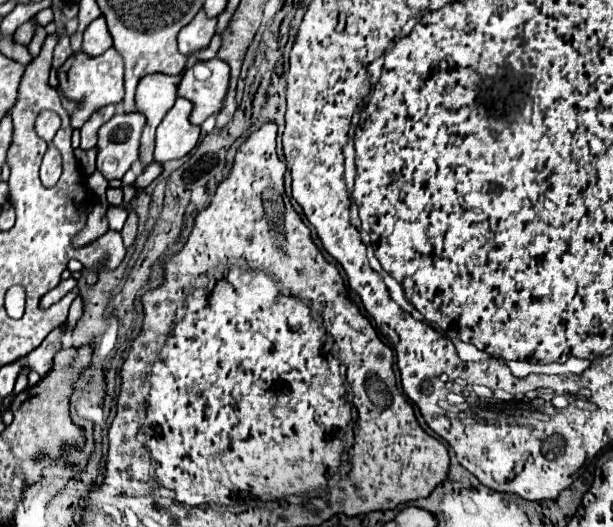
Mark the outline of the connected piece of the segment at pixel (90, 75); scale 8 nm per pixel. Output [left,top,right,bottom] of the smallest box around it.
[58,49,124,129]

